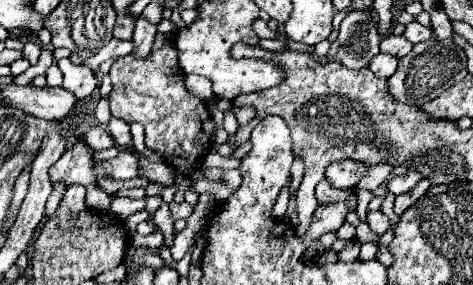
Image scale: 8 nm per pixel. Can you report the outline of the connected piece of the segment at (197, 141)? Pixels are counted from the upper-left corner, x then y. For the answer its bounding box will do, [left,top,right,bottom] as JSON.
[109,32,215,176]

